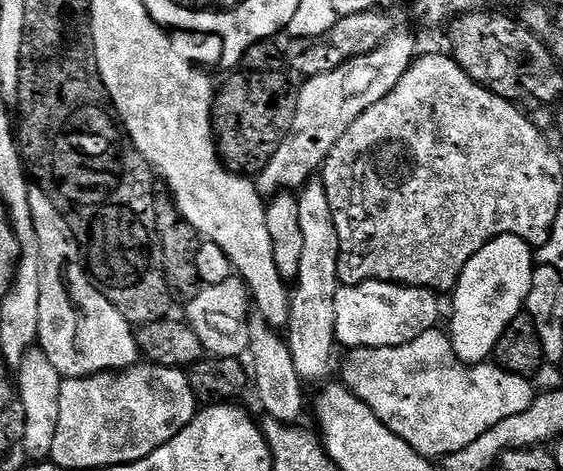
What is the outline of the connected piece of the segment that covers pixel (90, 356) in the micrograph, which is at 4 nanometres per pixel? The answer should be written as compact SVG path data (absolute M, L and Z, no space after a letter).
M33 185L30 189L30 214L34 216L34 233L38 233L38 253L40 254L40 284L38 285L38 289L42 294L38 297L39 350L44 351L46 357L50 357L50 365L54 365L54 369L58 369L58 373L64 379L85 379L91 375L119 373L124 368L133 366L138 359L136 332L133 324L128 323L126 317L122 317L122 313L118 313L118 309L114 309L114 305L110 305L110 301L106 301L104 294L96 288L95 283L92 282L86 270L86 260L82 254L80 243L76 240L75 233L70 229L66 217L62 213L58 213L58 205L54 205L54 201L50 201L50 197L46 197L46 193L38 185Z

